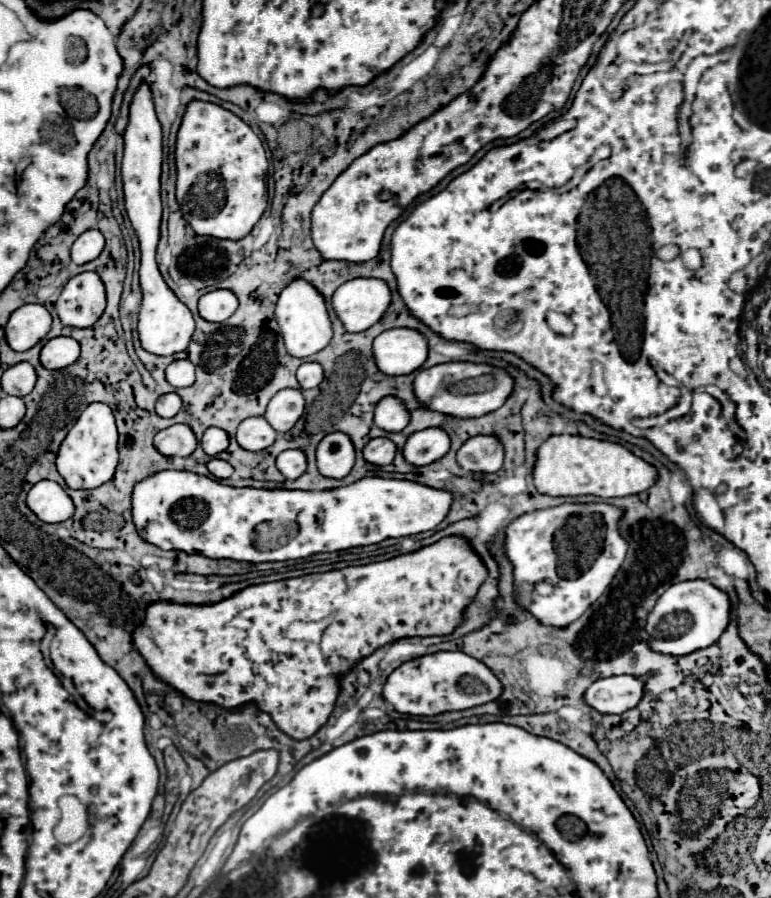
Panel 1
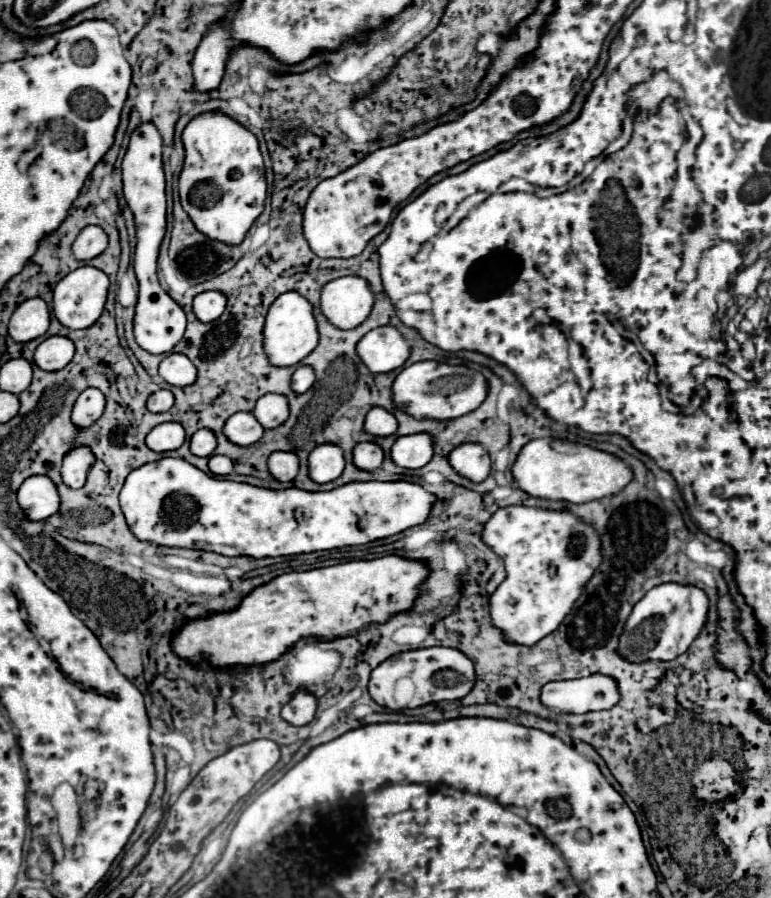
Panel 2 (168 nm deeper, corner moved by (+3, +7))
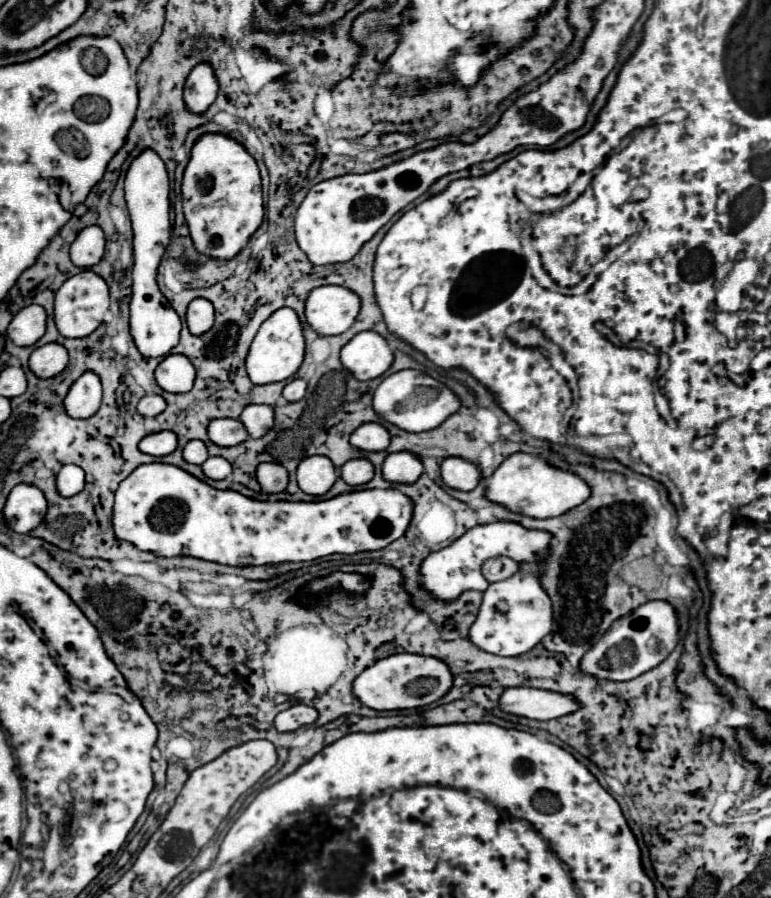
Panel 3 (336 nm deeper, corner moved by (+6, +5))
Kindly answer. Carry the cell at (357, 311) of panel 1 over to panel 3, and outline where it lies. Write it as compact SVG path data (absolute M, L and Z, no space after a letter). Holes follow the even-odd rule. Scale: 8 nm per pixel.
M323 285L309 293L305 319L319 335L339 335L347 331L361 307L361 299L339 285Z

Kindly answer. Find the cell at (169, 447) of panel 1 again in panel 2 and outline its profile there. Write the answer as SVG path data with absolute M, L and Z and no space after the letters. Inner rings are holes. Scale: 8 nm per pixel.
M176 421L170 423L160 423L156 425L148 437L146 437L146 445L152 451L172 451L172 449L180 449L182 443L186 439L184 427Z

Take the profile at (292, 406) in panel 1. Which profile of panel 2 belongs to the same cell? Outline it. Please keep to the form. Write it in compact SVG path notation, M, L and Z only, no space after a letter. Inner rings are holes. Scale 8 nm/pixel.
M268 393L256 401L252 415L264 429L274 429L288 419L288 397L280 393Z

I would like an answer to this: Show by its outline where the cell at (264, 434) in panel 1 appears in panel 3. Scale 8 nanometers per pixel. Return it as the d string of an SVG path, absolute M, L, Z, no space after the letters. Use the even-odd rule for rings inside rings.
M213 419L209 421L207 435L209 435L209 441L219 447L233 447L249 439L239 419Z

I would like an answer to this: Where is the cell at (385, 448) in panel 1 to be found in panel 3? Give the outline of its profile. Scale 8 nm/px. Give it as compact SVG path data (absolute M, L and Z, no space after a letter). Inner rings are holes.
M351 459L341 467L341 479L347 485L365 485L373 479L373 465L367 459Z

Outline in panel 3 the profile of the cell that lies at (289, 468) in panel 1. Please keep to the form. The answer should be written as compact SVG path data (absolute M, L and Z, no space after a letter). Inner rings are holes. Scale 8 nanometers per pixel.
M261 463L257 467L257 481L265 493L281 493L287 487L287 471L277 463Z

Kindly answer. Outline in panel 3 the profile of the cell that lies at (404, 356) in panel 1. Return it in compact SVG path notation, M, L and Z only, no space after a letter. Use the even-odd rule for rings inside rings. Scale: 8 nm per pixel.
M363 331L341 349L339 359L355 379L369 381L391 367L393 353L379 333Z

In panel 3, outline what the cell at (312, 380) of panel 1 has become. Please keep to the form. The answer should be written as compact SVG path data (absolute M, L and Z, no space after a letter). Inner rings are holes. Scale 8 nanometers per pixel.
M293 379L293 381L289 381L289 383L285 385L283 397L285 397L285 401L289 401L289 403L301 401L303 395L305 395L305 389L307 389L307 383L305 383L303 379Z

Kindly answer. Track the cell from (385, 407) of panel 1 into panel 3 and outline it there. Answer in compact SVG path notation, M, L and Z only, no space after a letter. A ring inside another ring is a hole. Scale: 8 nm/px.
M363 423L357 431L351 435L353 447L361 451L385 451L389 447L389 433L379 423Z

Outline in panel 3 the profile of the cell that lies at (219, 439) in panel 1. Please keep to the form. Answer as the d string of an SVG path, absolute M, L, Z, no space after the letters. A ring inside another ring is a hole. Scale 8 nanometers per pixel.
M193 439L189 441L185 447L183 447L183 459L187 463L195 463L195 465L203 465L203 461L209 457L207 449L205 449L205 443Z

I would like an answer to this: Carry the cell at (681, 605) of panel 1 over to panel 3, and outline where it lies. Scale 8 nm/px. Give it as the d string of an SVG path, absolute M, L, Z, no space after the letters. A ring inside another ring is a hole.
M649 601L629 615L617 619L609 631L581 657L581 671L603 681L629 681L657 667L677 645L679 621L675 609L665 601Z

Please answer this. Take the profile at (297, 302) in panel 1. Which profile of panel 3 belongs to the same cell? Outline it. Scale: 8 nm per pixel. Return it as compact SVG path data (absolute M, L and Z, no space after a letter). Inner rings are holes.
M289 307L277 309L261 325L261 329L257 331L257 335L249 347L245 367L247 367L247 375L249 375L251 383L267 385L267 383L291 379L303 363L303 351L305 351L305 339L303 339L303 329L301 329L297 313Z

